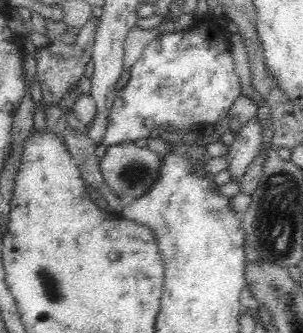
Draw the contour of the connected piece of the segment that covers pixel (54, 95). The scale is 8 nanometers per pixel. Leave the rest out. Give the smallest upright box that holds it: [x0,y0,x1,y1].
[35,16,100,105]

